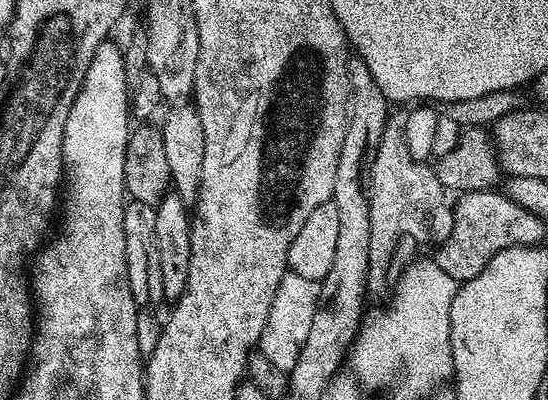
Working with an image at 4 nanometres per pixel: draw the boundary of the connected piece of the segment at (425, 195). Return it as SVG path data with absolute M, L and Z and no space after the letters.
M397 119L390 120L385 126L383 137L379 139L379 151L375 151L375 159L369 164L369 180L367 182L369 210L371 211L371 247L369 248L369 284L368 292L381 293L385 289L385 276L393 265L393 256L397 253L397 241L404 237L414 237L417 241L446 241L451 235L453 211L448 201L445 186L439 183L436 172L426 162L417 162L411 157L407 129Z

